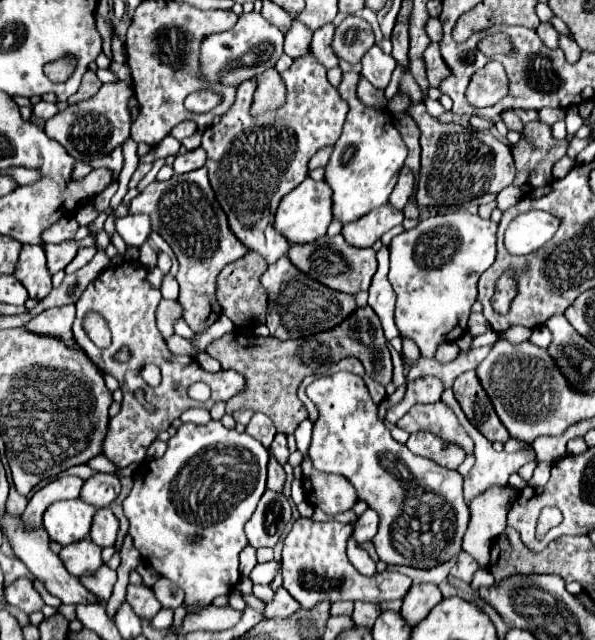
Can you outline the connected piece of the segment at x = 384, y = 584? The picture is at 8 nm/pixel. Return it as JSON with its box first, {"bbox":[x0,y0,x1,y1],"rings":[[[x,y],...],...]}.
{"bbox":[283,518,411,608],"rings":[[[299,518],[283,542],[283,586],[301,604],[301,608],[313,608],[321,600],[361,600],[361,602],[383,602],[401,600],[411,580],[397,572],[381,572],[375,576],[359,574],[345,554],[345,544],[353,528],[341,522],[315,522],[311,518]]]}

